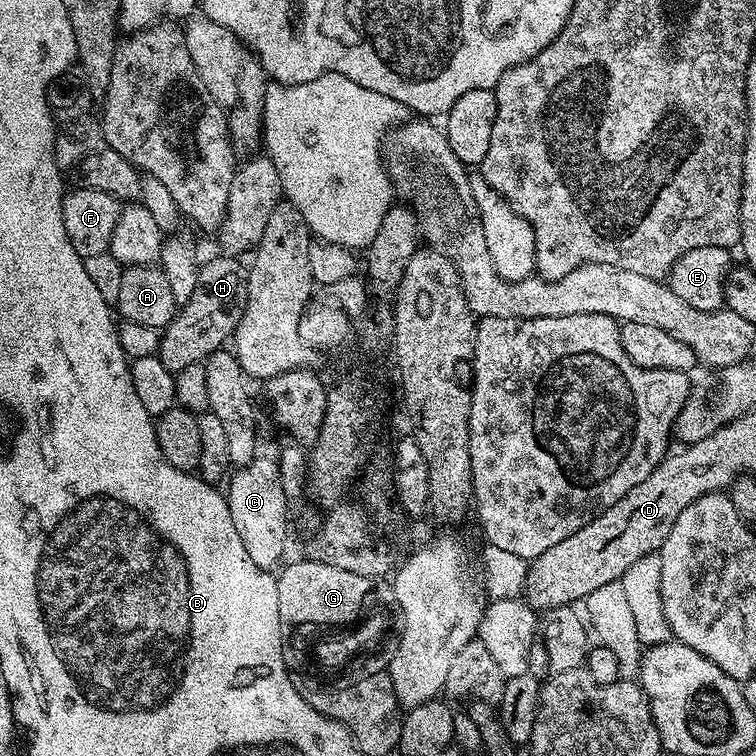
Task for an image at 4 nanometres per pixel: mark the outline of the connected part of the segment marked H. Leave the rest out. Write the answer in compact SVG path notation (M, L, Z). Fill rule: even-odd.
M228 254L219 255L210 260L205 259L201 263L194 293L184 305L181 305L175 319L161 333L157 356L166 370L170 370L174 374L183 372L186 366L205 361L213 353L219 351L225 345L223 343L227 339L229 341L235 335L238 323L242 320L242 314L245 313L249 294L247 269L236 262L235 257Z

